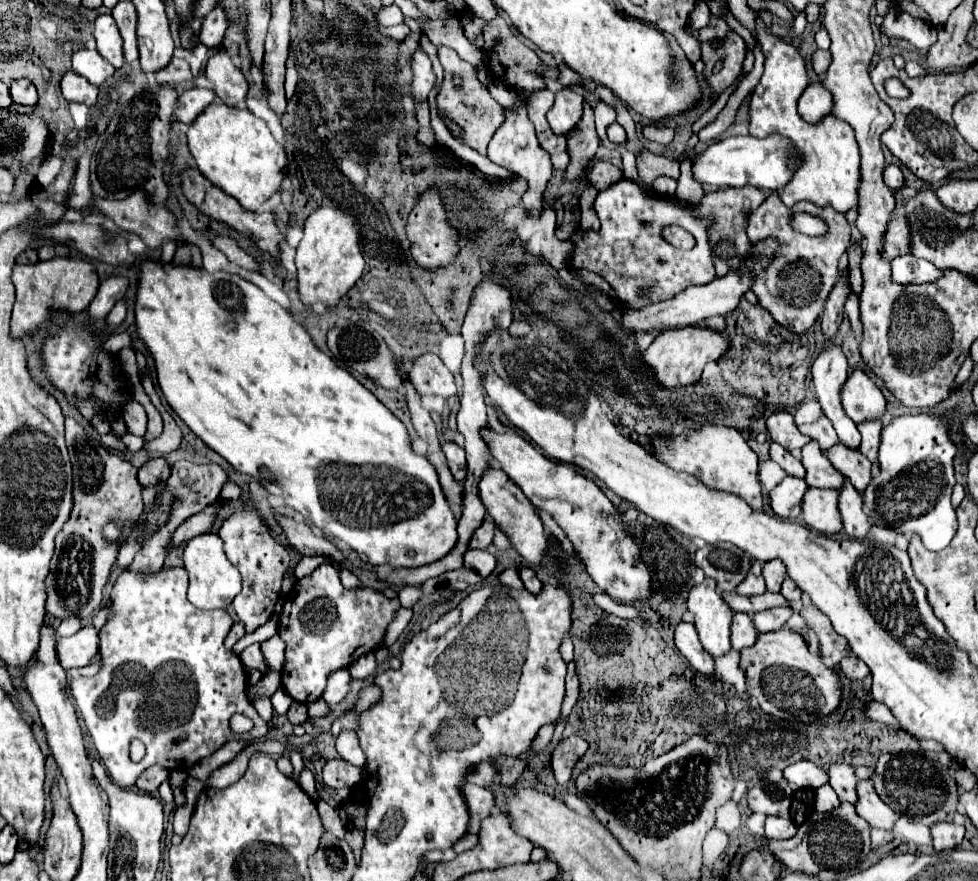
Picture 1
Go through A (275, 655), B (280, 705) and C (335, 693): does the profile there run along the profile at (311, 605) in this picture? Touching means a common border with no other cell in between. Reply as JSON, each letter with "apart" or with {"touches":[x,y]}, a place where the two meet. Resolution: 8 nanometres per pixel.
{"A":{"touches":[284,650]},"B":{"touches":[287,692]},"C":{"touches":[327,678]}}

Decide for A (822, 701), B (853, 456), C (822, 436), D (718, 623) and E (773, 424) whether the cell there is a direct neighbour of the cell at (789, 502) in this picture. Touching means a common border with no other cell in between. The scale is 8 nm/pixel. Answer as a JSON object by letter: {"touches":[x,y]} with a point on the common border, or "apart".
{"A":"apart","B":"apart","C":"apart","D":"apart","E":"apart"}

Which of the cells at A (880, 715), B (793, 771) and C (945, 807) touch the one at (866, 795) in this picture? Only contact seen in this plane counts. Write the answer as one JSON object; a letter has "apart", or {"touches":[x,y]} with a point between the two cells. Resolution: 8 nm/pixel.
{"A":"apart","B":"apart","C":{"touches":[882,799]}}

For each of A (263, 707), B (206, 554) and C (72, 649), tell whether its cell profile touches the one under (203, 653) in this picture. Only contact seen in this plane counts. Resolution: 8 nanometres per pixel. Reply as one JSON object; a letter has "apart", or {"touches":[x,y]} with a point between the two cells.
{"A":{"touches":[257,711]},"B":{"touches":[190,601]},"C":{"touches":[98,644]}}

